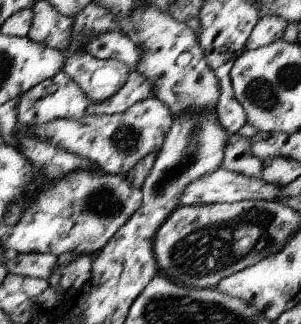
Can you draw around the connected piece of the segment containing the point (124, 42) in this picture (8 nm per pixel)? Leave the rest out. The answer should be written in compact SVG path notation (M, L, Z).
M110 30L88 38L85 51L101 60L114 58L123 61L132 69L135 69L142 55L141 47L118 30Z

